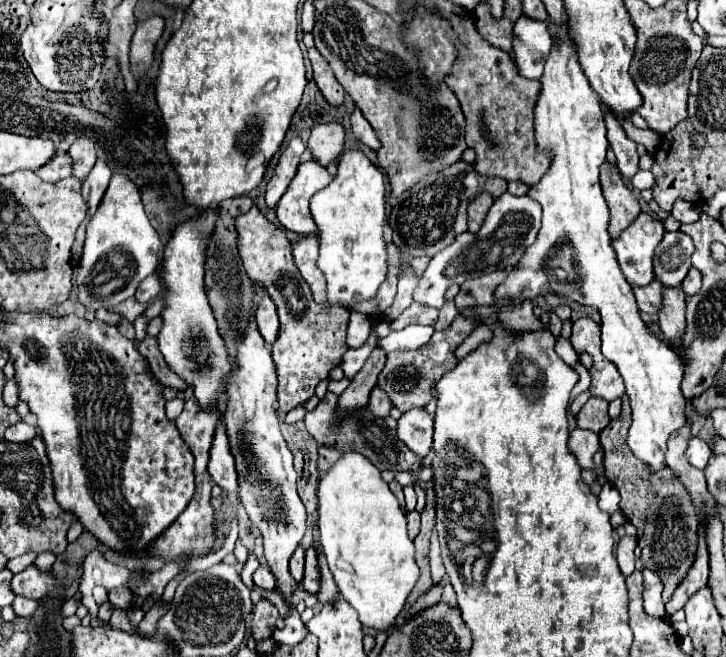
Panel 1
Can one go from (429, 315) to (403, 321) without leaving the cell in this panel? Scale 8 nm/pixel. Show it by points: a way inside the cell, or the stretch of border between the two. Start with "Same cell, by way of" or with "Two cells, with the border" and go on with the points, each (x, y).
Same cell, by way of (414, 311)

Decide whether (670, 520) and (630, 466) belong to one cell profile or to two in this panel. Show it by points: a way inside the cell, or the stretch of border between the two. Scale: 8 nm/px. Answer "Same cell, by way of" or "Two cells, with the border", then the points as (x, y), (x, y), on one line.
Same cell, by way of (642, 485)

